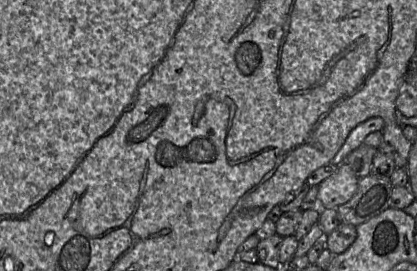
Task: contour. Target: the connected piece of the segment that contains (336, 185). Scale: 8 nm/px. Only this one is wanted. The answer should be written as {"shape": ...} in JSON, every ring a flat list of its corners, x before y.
{"shape":[[347,163,338,165,334,174,318,185,319,209,336,209,356,193,359,178]]}

